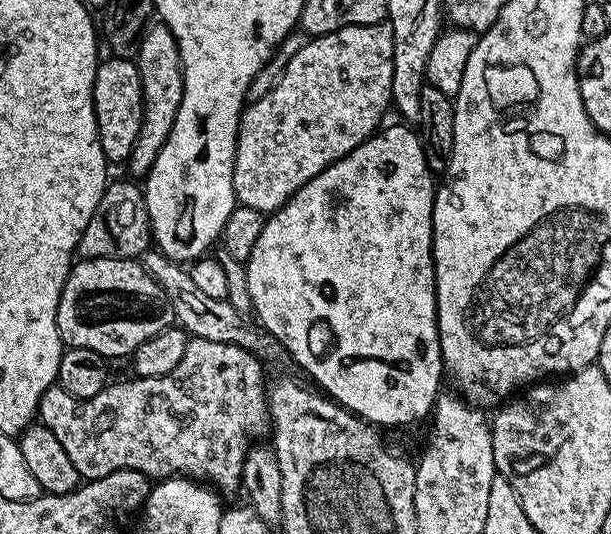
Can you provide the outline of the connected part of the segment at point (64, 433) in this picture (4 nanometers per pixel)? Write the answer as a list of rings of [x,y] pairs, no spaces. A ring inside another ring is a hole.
[[[191,337],[188,348],[184,348],[184,356],[181,358],[180,364],[176,364],[176,368],[172,368],[172,372],[168,372],[168,376],[156,376],[155,378],[134,376],[131,377],[131,382],[118,382],[115,386],[114,383],[107,384],[99,394],[91,398],[77,398],[64,392],[62,386],[55,384],[44,392],[38,405],[37,417],[40,419],[41,425],[47,426],[52,432],[52,436],[56,436],[56,440],[60,440],[60,444],[64,447],[64,452],[68,452],[72,464],[76,464],[79,479],[103,478],[117,470],[135,470],[151,480],[189,476],[209,484],[219,495],[227,496],[226,494],[239,493],[242,484],[242,469],[248,449],[246,438],[254,438],[257,434],[264,433],[265,430],[267,433],[268,427],[271,425],[268,381],[266,382],[266,374],[262,369],[264,369],[263,363],[254,354],[249,354],[236,344],[220,344],[216,340]]]

